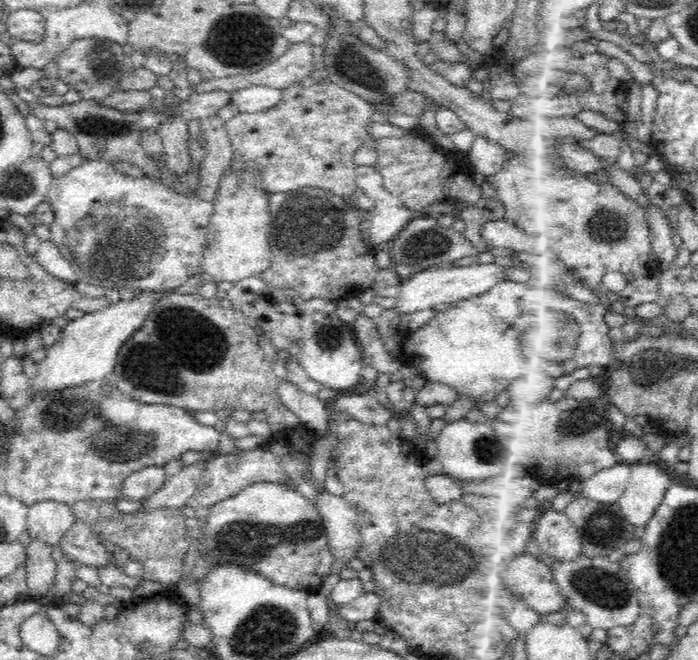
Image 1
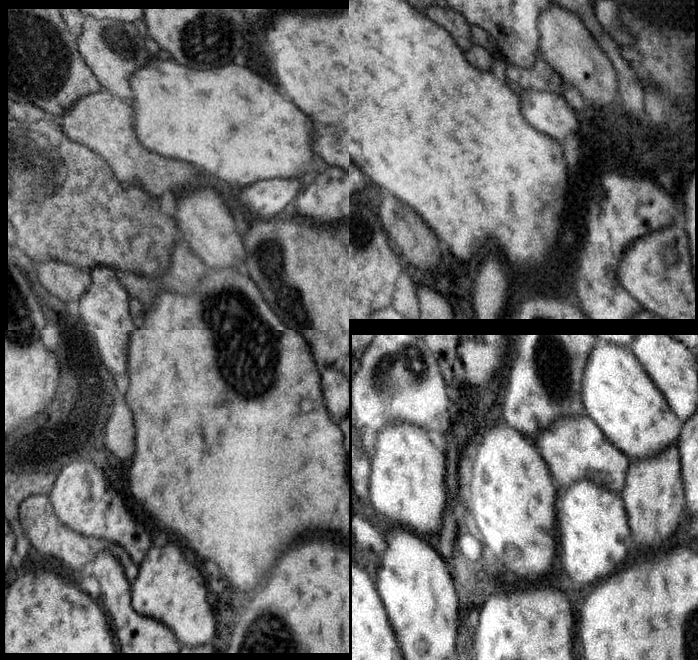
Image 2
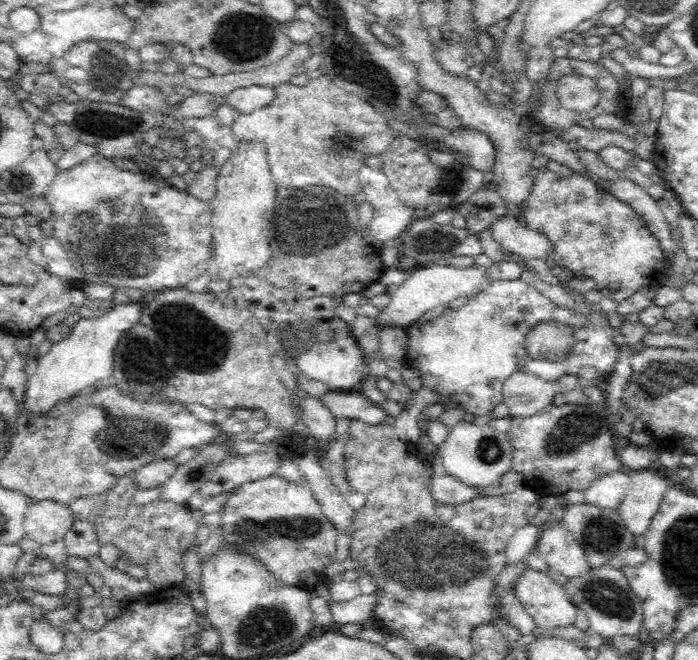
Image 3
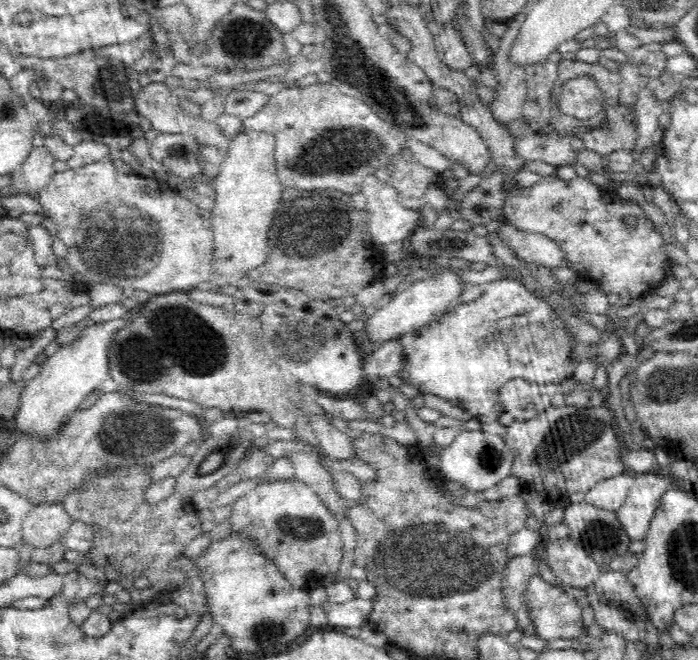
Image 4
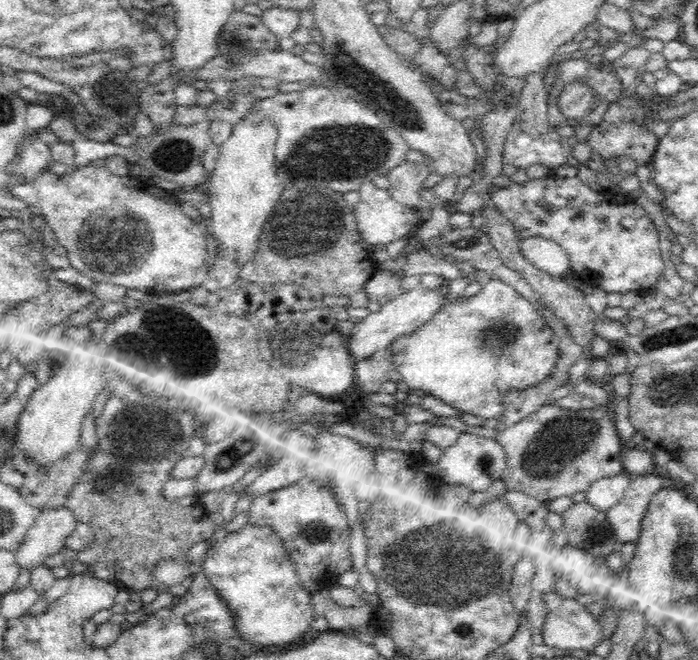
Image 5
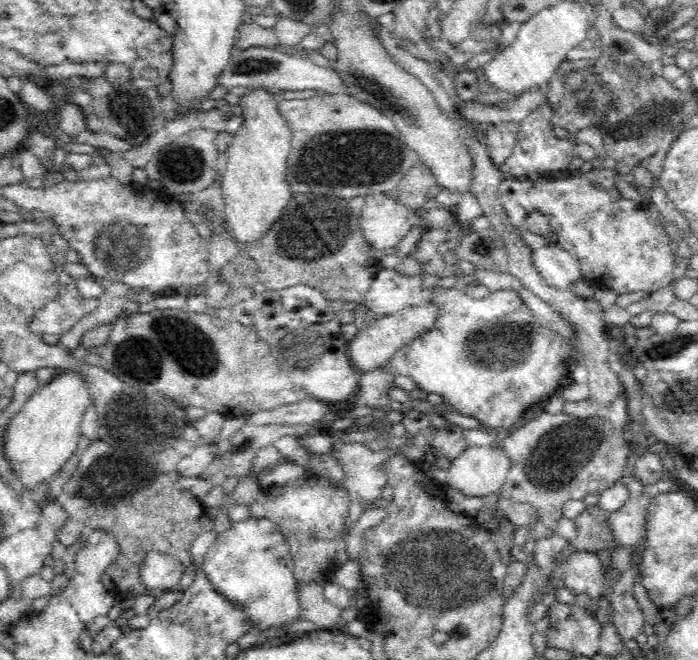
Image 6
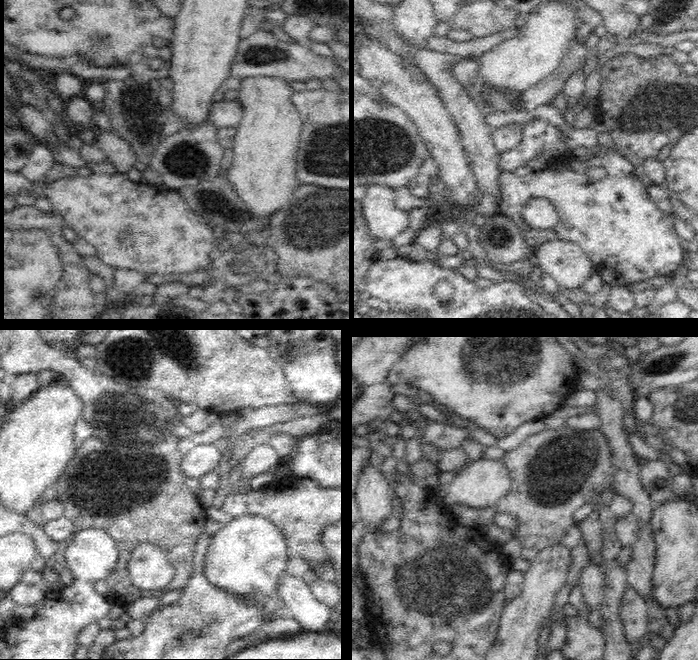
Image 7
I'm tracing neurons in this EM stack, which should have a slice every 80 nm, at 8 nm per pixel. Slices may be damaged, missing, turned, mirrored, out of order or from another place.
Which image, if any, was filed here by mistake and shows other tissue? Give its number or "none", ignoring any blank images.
2

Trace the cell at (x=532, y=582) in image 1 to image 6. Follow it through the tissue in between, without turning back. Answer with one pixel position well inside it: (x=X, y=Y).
(x=572, y=629)

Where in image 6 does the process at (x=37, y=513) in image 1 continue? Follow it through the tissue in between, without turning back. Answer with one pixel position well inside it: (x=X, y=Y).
(x=25, y=555)

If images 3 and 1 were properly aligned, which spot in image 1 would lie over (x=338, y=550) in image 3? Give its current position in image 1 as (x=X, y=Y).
(x=337, y=555)

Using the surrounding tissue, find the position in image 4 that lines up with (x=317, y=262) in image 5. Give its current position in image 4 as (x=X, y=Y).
(x=323, y=264)

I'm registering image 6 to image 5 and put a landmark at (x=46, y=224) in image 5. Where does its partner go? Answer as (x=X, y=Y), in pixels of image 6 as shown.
(x=52, y=226)

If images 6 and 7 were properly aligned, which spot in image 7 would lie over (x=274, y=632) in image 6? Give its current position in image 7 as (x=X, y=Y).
(x=266, y=630)

